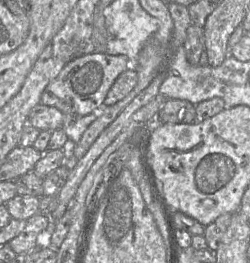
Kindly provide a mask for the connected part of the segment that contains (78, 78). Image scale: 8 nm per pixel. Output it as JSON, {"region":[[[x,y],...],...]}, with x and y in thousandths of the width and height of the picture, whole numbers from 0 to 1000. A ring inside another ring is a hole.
{"region":[[[380,198],[304,221],[264,243],[236,285],[184,327],[160,392],[228,411],[272,456],[400,422],[448,319],[516,255],[516,228],[496,209]]]}

